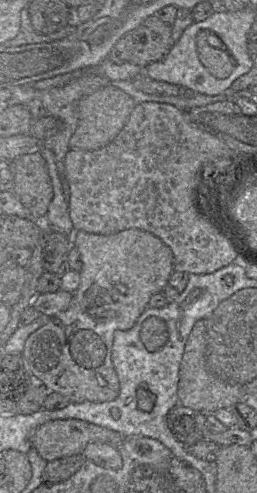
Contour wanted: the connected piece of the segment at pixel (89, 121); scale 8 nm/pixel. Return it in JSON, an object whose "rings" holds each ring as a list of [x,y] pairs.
{"rings":[[[107,85],[84,97],[77,105],[78,126],[71,138],[70,148],[79,150],[97,150],[113,141],[127,123],[136,103],[123,90]]]}

